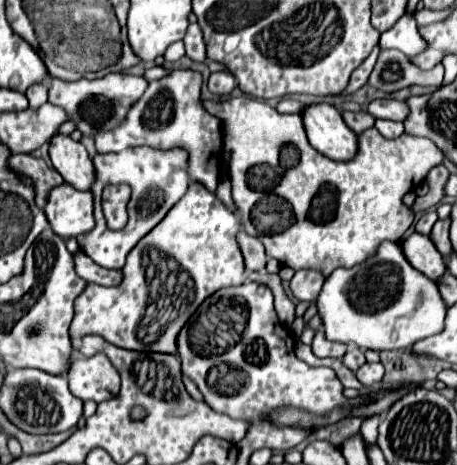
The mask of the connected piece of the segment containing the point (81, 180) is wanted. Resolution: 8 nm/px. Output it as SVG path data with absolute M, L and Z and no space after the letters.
M53 137L49 141L49 159L53 163L53 151L57 151L57 171L65 183L89 191L93 183L93 163L79 141L71 137Z

